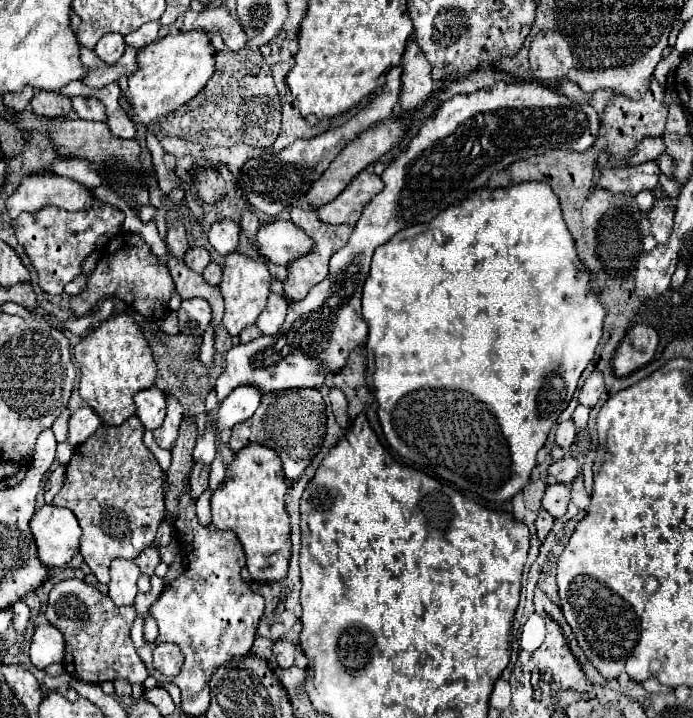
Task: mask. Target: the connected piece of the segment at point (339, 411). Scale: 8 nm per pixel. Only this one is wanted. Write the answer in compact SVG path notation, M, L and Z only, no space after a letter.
M329 386L329 400L333 404L333 414L337 416L337 422L345 428L347 426L347 414L345 414L347 400L345 400L343 392L337 386Z

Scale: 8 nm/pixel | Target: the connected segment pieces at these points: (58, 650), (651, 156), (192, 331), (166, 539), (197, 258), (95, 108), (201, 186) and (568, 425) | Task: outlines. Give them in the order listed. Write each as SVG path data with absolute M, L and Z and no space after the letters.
M53 624L37 626L33 632L29 654L31 654L31 662L41 670L53 662L61 664L65 656L63 634Z
M643 138L637 146L637 150L633 150L633 154L627 158L627 164L643 164L649 160L655 160L661 152L665 152L665 144L661 138Z
M203 298L183 300L177 314L179 314L179 330L187 336L203 336L211 320L211 308Z
M163 522L163 524L159 526L159 530L157 530L155 544L157 544L157 546L165 546L165 544L171 542L171 538L173 538L173 530L171 530L171 526L169 526L167 522Z
M189 248L185 252L183 262L197 274L201 274L205 270L205 266L209 264L209 252L205 248Z
M75 96L71 98L71 102L73 102L73 110L77 112L77 116L85 120L105 120L105 110L103 110L101 100L87 98L87 96Z
M203 170L199 176L195 176L193 186L197 188L199 198L207 204L221 202L225 196L225 190L227 190L227 184L217 170Z
M573 420L561 422L561 424L557 426L557 432L555 432L555 444L561 446L563 450L569 450L569 446L571 446L573 440L575 440L575 436L577 436L577 428L575 428Z

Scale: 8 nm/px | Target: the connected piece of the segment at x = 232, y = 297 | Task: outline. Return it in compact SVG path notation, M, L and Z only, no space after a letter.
M231 252L225 260L223 266L223 280L219 284L221 296L225 300L225 316L223 316L223 326L231 336L237 336L245 326L255 324L257 316L263 312L269 296L269 282L271 274L265 266L265 262L257 262L253 258L247 258L239 252Z

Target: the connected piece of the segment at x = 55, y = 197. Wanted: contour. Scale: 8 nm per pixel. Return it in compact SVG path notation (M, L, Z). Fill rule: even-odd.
M45 174L45 176L25 176L15 192L7 198L5 208L11 218L21 212L37 212L43 206L59 206L65 210L83 210L91 206L95 198L91 192L75 180Z

